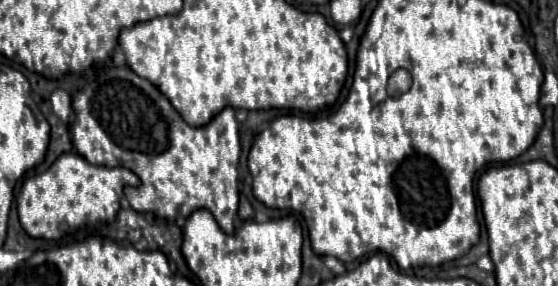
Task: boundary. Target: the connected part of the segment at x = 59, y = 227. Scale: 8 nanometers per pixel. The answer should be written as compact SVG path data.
M60 154L56 162L22 182L18 192L18 216L22 228L34 238L60 240L76 234L86 224L112 222L120 210L120 196L124 186L138 186L140 178L122 166L106 168L86 162L80 154Z

